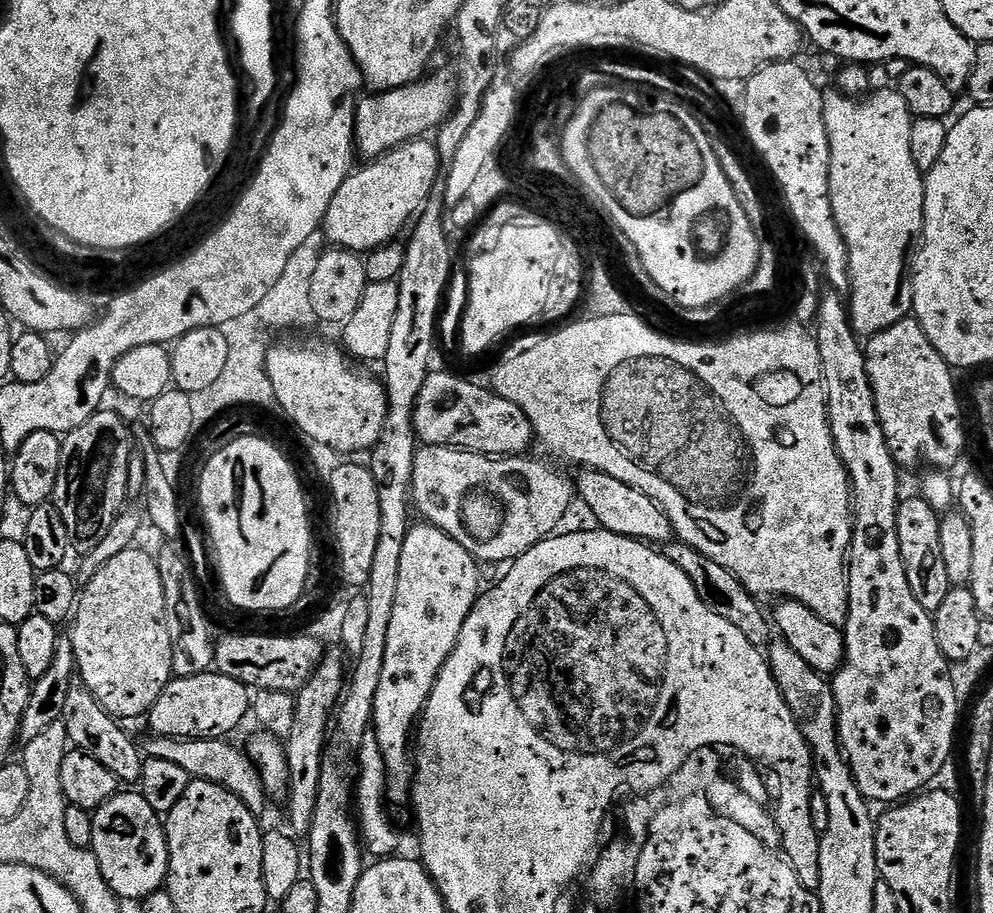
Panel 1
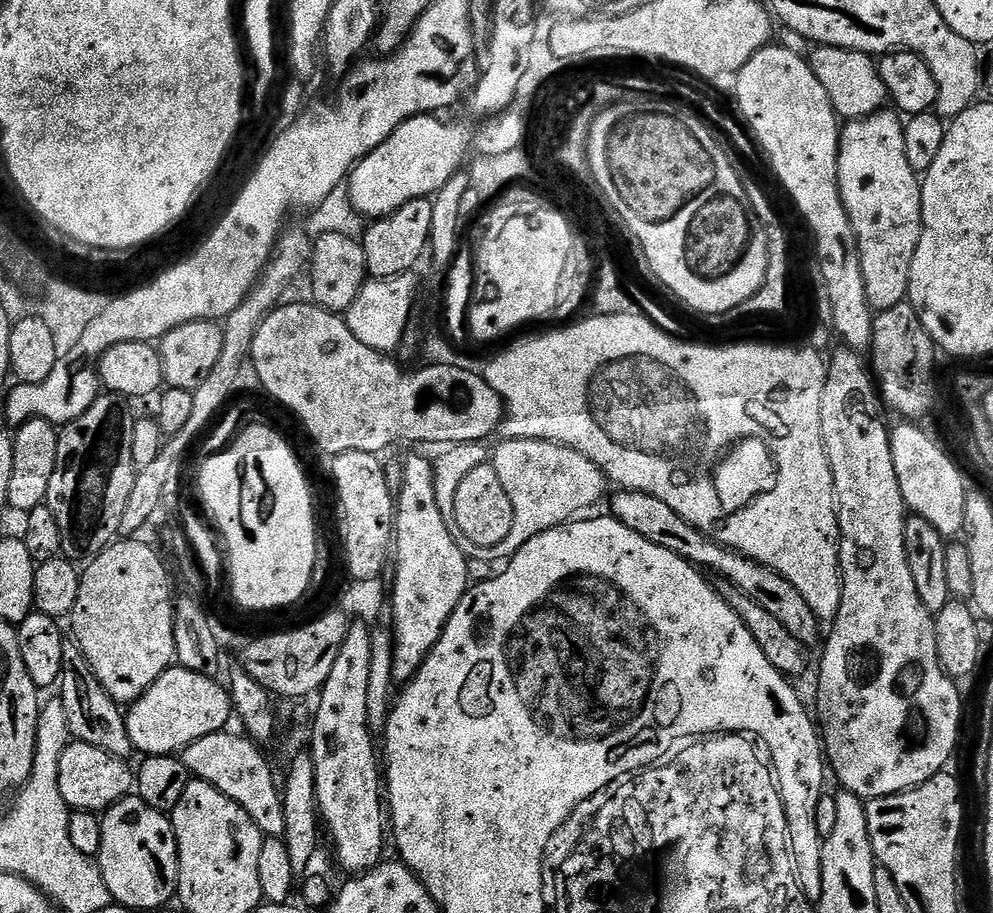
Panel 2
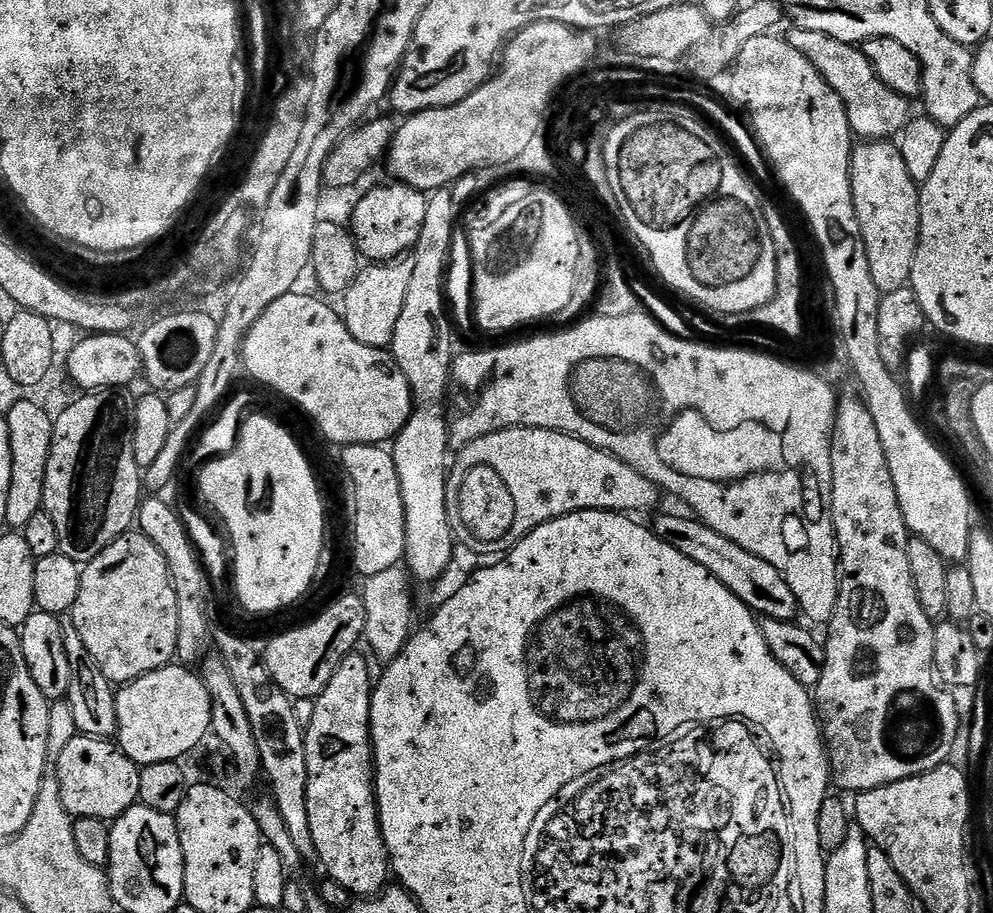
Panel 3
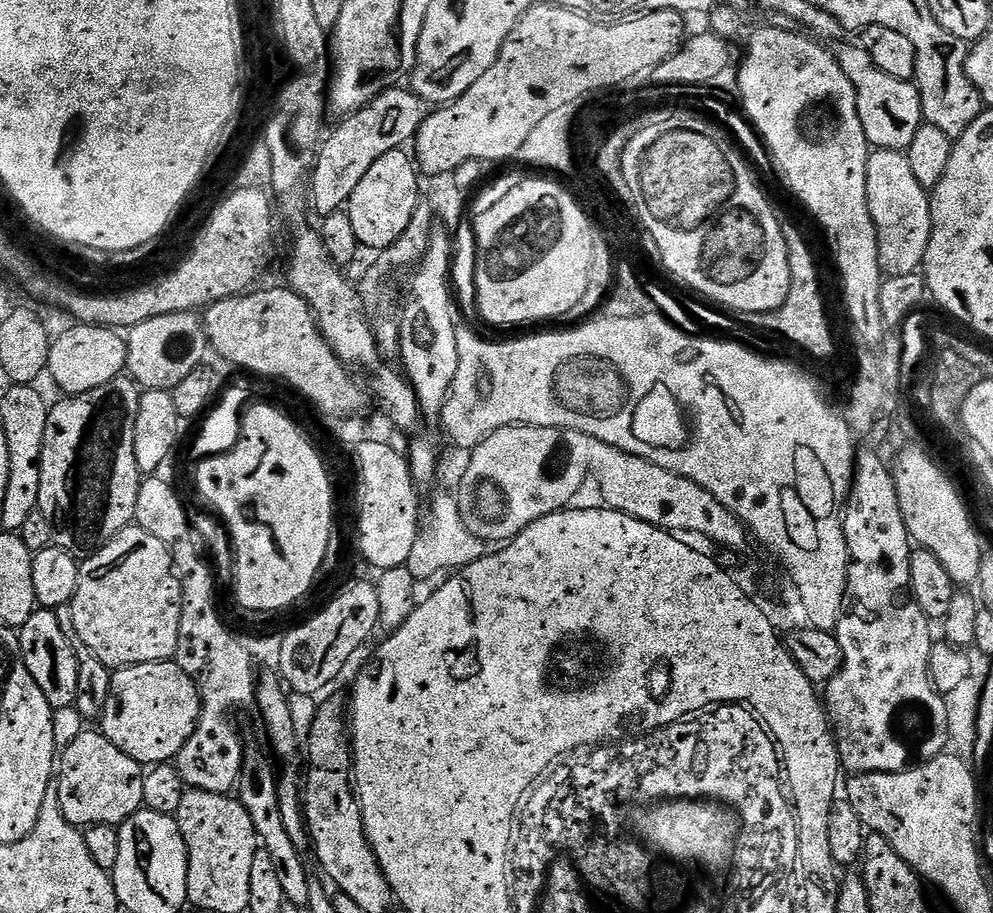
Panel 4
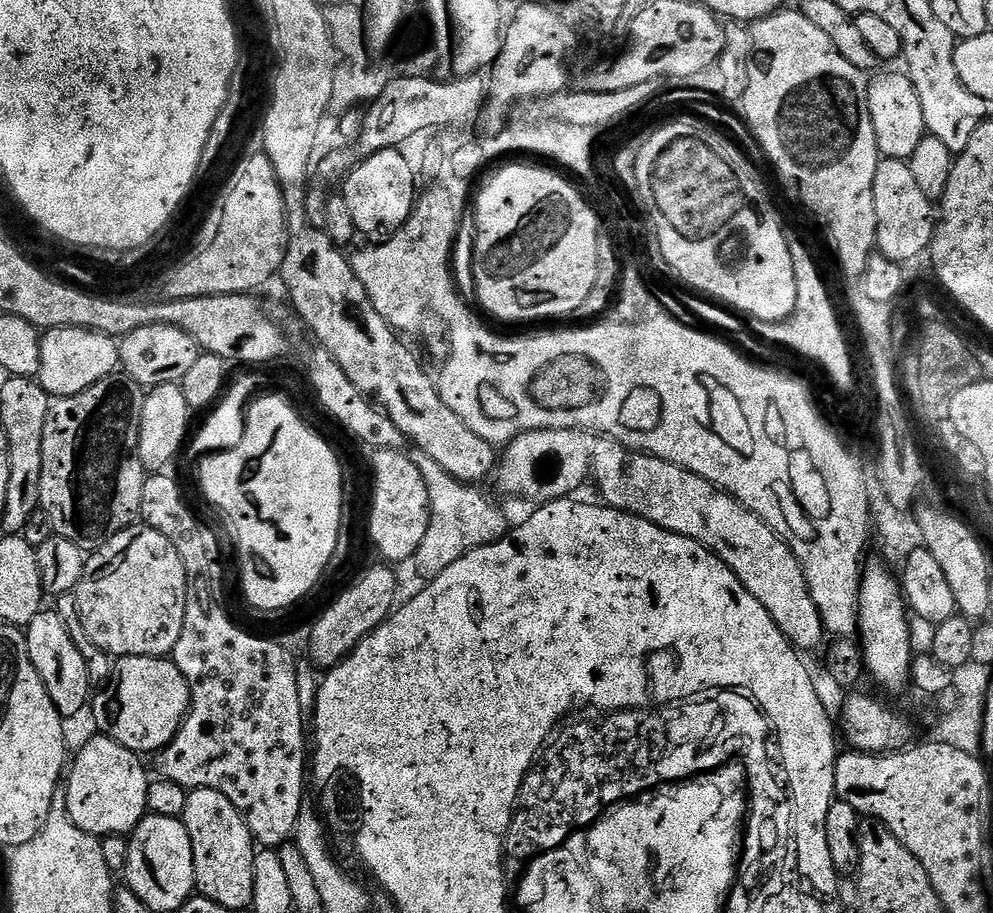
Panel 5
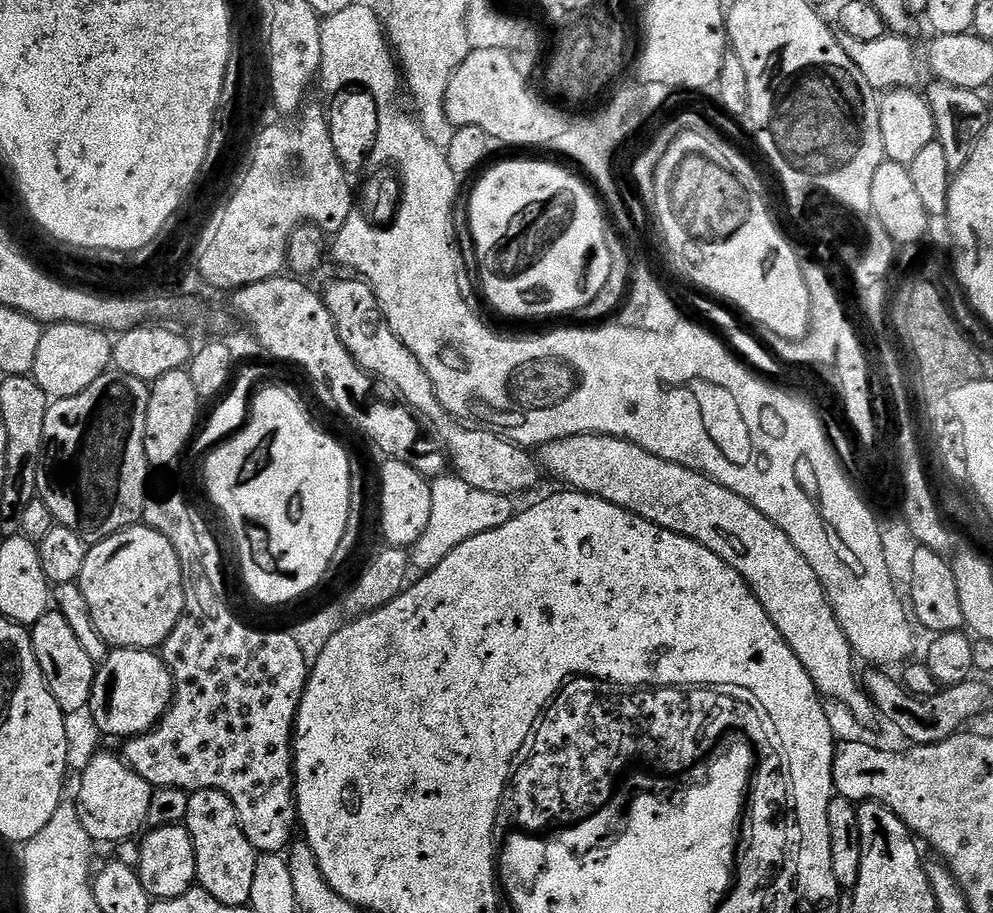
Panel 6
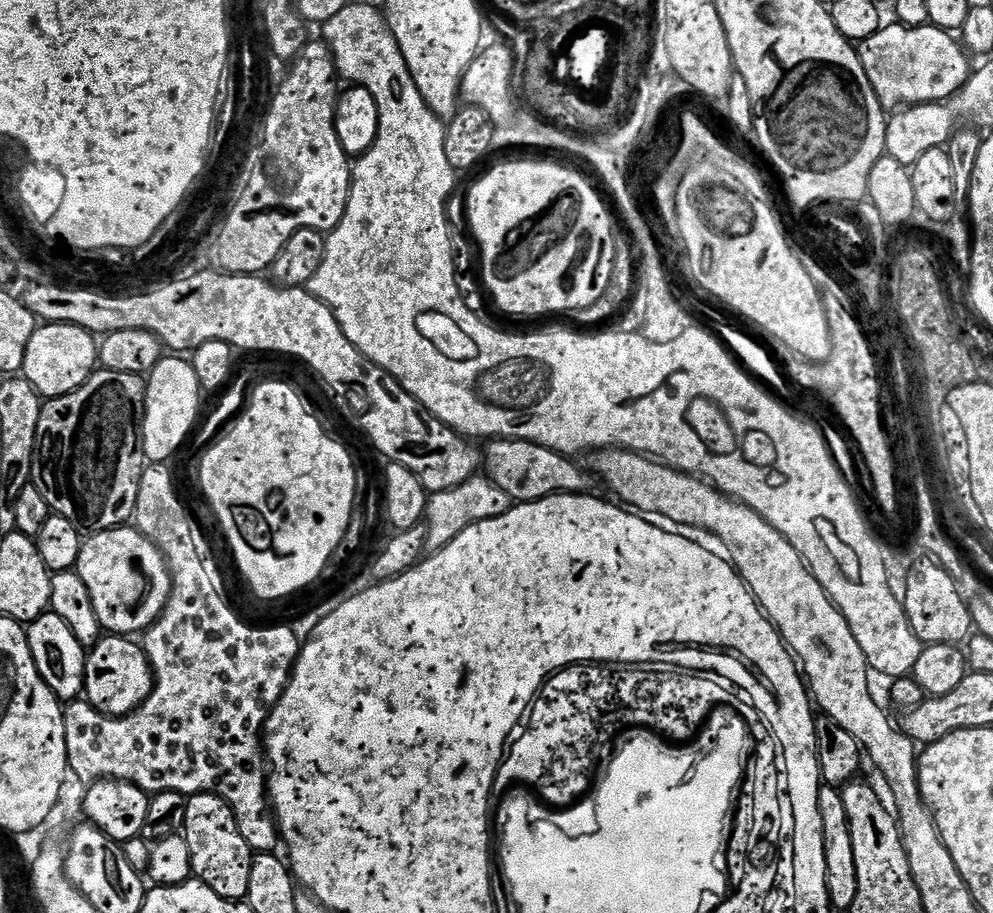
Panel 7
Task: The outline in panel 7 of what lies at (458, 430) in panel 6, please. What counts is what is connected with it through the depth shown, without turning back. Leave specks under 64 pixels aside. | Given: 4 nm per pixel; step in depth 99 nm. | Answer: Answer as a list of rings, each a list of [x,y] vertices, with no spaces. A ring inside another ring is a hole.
[[[492,438],[487,441],[488,449],[482,452],[482,468],[494,486],[506,490],[513,502],[541,500],[562,492],[583,493],[588,484],[584,472],[575,464],[575,459],[565,453],[555,452],[546,446],[538,446],[525,440],[501,440]]]

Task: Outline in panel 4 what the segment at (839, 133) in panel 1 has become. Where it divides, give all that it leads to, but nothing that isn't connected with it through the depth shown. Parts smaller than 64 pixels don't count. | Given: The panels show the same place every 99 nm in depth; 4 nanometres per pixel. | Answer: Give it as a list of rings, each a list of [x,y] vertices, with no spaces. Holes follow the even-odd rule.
[[[869,151],[866,166],[866,198],[878,238],[880,271],[885,277],[920,272],[932,229],[932,202],[929,193],[914,178],[903,152]]]

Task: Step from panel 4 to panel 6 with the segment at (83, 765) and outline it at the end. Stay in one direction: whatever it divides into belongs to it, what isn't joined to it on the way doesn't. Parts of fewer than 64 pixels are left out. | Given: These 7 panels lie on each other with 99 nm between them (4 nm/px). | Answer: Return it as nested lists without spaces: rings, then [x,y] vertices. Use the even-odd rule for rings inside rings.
[[[104,750],[97,751],[93,760],[89,762],[84,772],[79,773],[79,776],[82,788],[74,797],[76,809],[82,826],[86,826],[86,834],[90,834],[93,841],[100,843],[101,840],[104,844],[115,846],[121,840],[130,840],[141,835],[140,827],[143,829],[148,823],[150,798],[154,791],[152,785],[145,782],[119,755],[111,756],[110,753],[104,752]]]

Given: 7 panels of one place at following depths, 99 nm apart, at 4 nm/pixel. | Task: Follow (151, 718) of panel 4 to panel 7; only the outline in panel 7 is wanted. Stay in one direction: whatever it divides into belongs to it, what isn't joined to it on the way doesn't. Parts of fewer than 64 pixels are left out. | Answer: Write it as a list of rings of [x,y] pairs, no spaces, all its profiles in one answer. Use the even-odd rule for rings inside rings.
[[[104,634],[94,647],[87,649],[83,695],[104,716],[128,716],[140,708],[152,692],[153,683],[152,664],[135,639]]]

